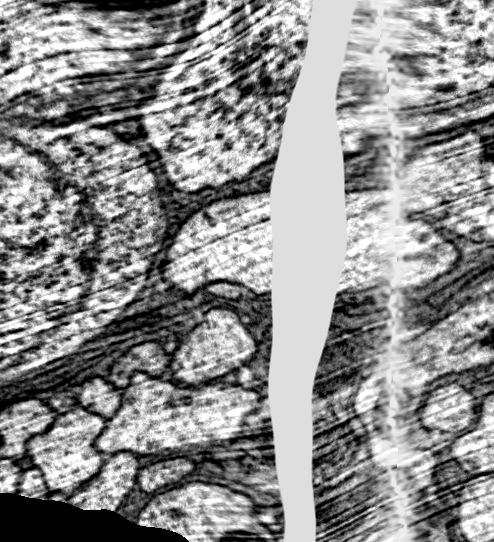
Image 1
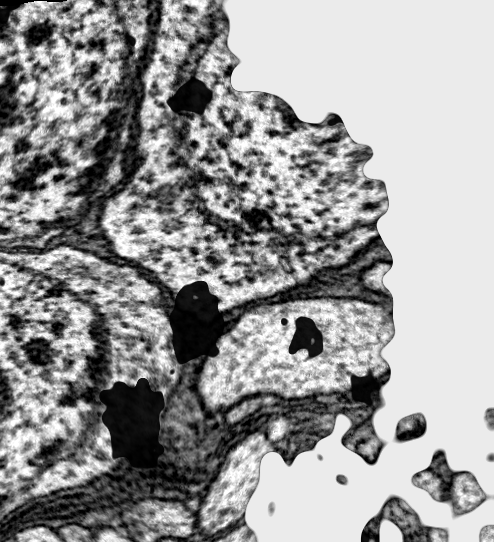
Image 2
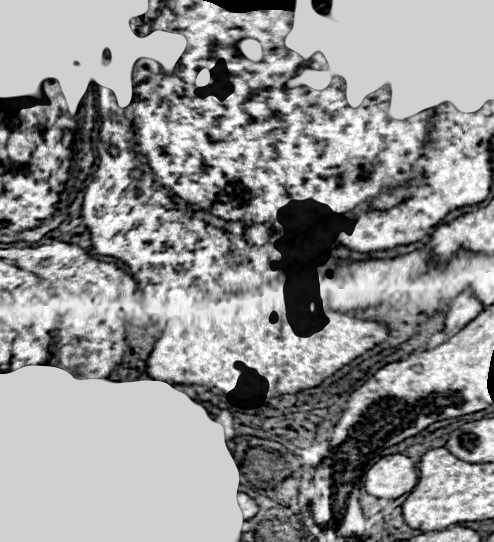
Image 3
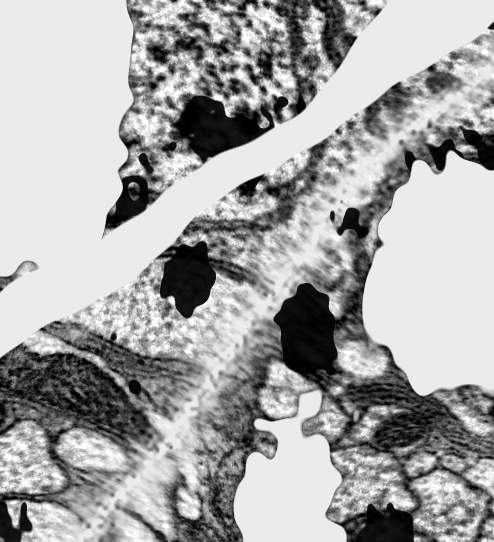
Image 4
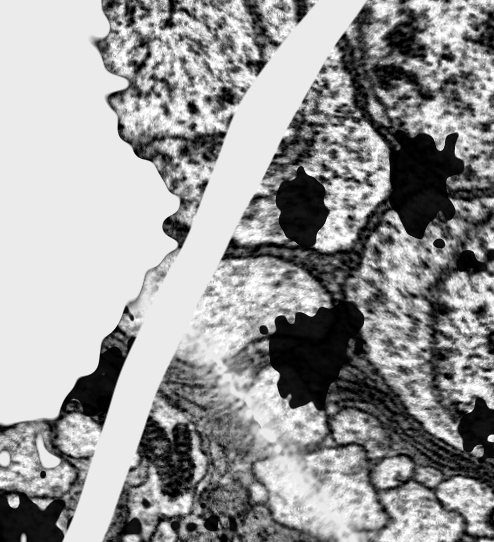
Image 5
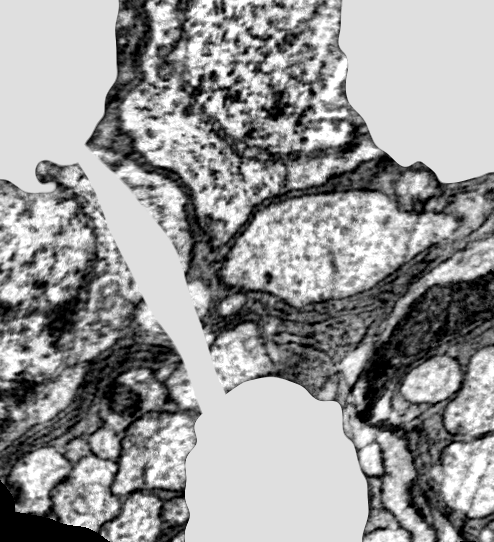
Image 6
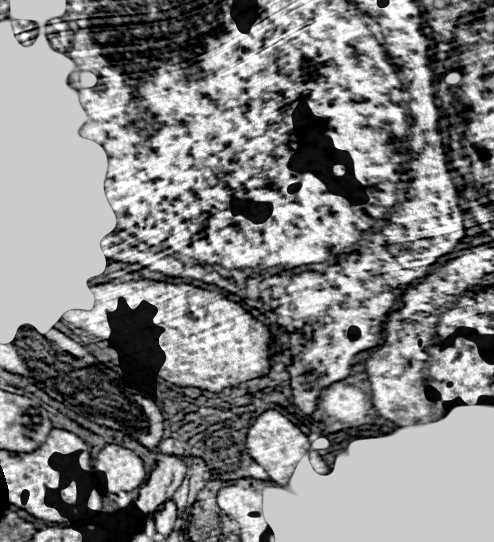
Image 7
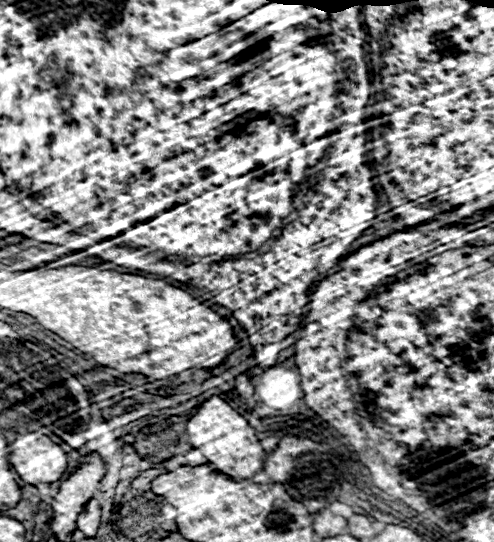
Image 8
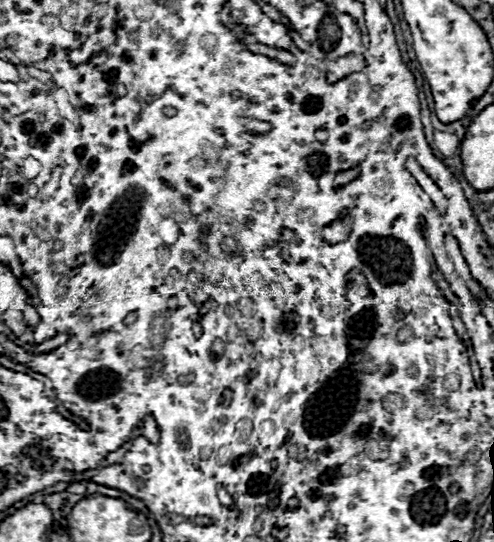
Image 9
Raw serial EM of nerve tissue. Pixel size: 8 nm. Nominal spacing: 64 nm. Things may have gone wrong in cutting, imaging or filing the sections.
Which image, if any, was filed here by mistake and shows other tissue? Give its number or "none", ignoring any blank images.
9

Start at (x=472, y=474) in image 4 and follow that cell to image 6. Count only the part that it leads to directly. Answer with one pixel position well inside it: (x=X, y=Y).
(x=27, y=489)

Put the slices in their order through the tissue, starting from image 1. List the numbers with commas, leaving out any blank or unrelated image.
1, 5, 2, 3, 6, 4, 8, 7

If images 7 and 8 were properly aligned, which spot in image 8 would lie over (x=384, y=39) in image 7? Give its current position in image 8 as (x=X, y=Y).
(x=332, y=23)

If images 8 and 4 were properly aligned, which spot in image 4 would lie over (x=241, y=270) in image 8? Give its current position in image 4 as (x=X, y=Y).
(x=262, y=244)

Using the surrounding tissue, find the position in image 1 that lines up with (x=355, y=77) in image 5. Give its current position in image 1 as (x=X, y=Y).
(x=183, y=8)

